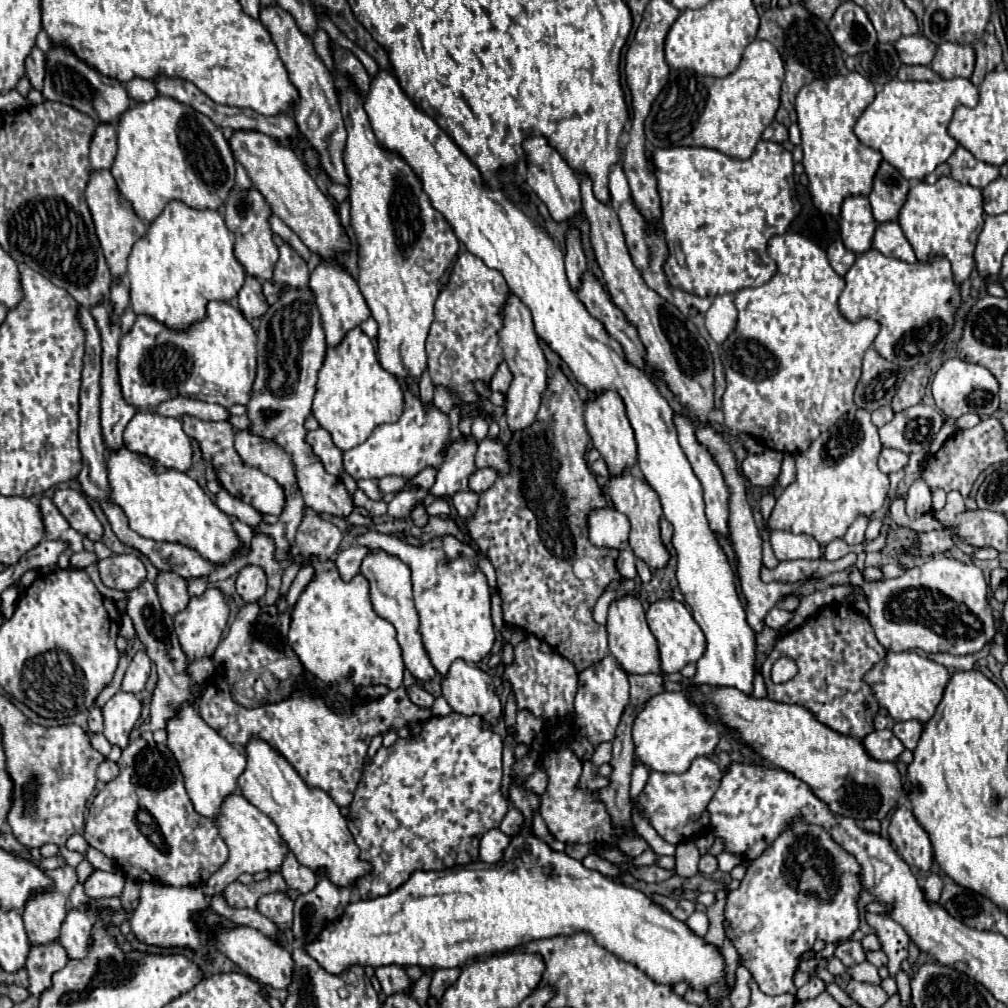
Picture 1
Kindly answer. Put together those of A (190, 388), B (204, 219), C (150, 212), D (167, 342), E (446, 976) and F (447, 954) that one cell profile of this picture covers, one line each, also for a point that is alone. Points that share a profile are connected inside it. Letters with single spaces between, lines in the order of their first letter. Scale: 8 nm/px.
A D
B
C
E
F

